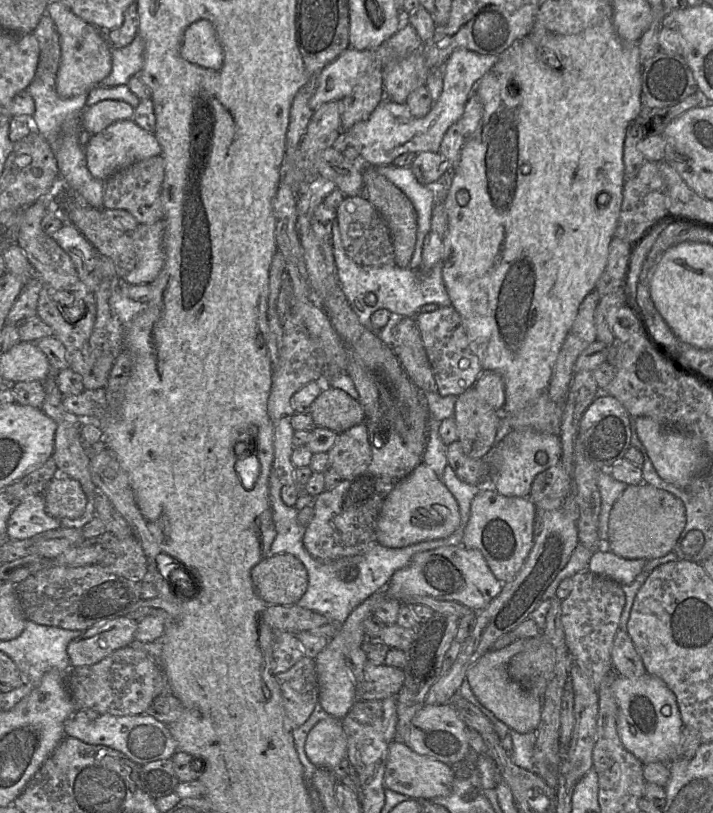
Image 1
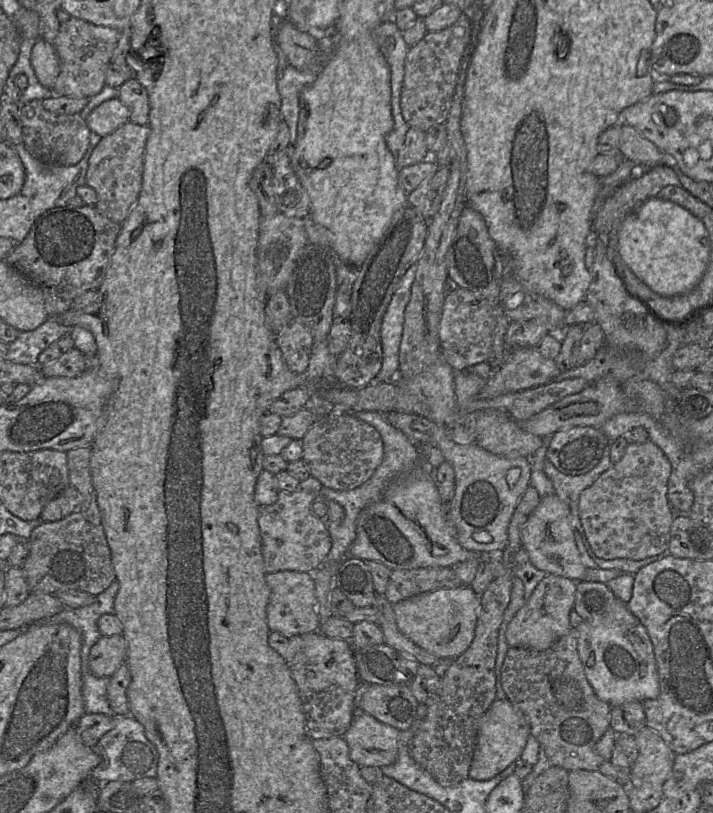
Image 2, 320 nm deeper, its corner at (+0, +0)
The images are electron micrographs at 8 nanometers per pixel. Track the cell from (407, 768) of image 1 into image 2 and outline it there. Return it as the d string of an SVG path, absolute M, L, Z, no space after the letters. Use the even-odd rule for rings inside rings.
M357 712L343 738L348 744L350 758L358 766L383 767L393 764L397 759L399 734L398 729L380 722L365 712Z

